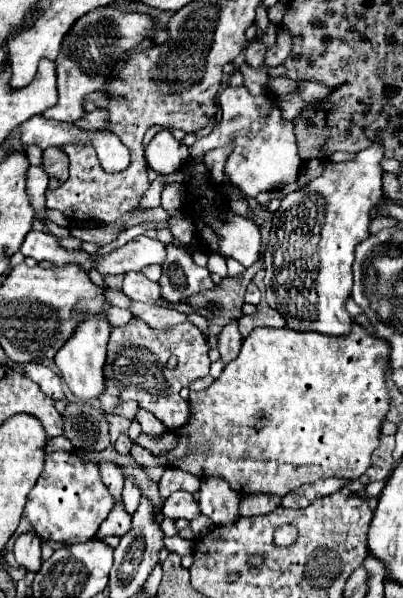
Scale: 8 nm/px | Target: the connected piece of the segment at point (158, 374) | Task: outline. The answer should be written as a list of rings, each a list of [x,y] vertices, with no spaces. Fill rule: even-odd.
[[[131,318],[129,324],[111,330],[109,348],[107,348],[107,364],[105,364],[105,380],[107,390],[101,400],[101,408],[105,414],[113,414],[113,410],[127,400],[137,400],[141,408],[149,410],[157,420],[161,420],[169,430],[177,430],[189,422],[189,402],[181,398],[181,388],[189,386],[197,378],[205,378],[209,374],[211,360],[207,356],[209,346],[207,338],[201,334],[197,326],[191,322],[183,322],[173,330],[153,330],[143,320]],[[169,356],[179,358],[179,366],[175,370],[167,370],[165,362]]]

